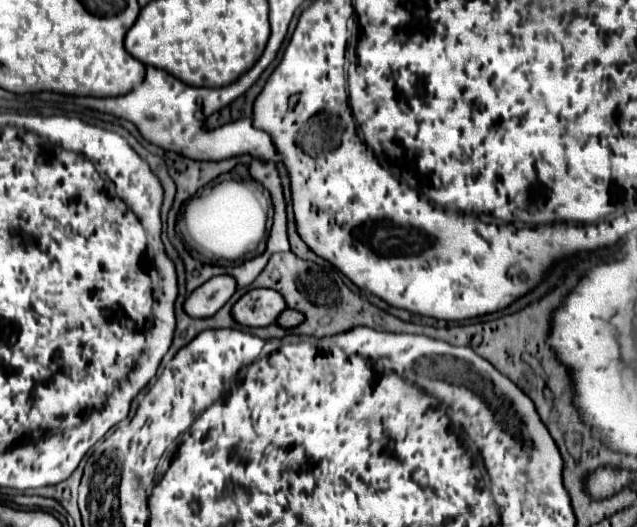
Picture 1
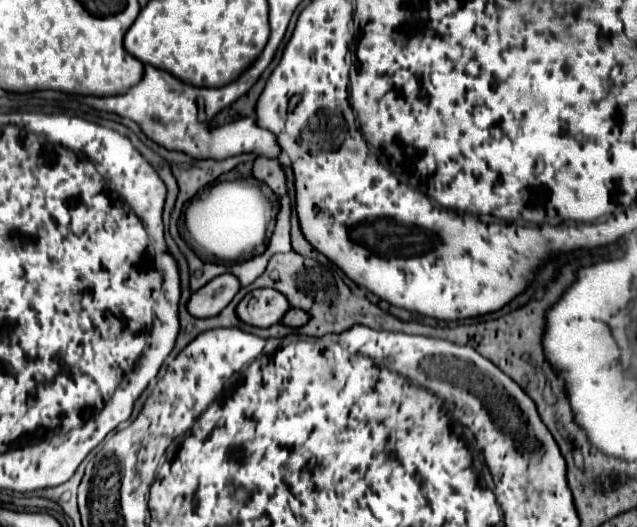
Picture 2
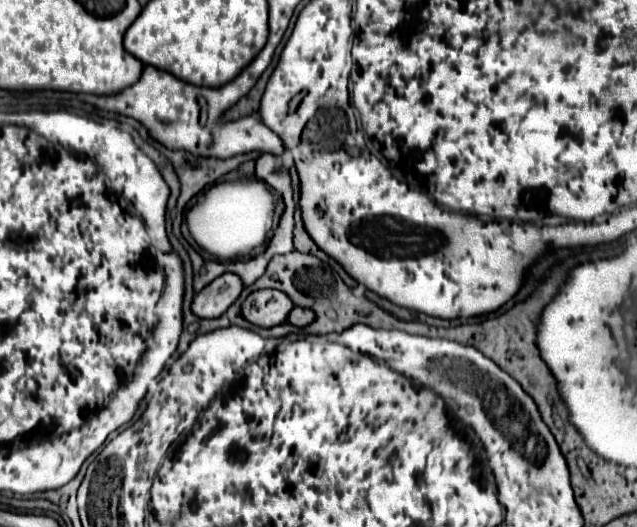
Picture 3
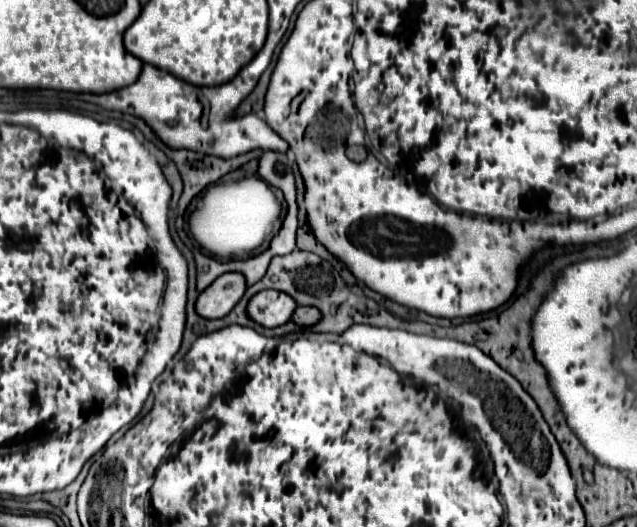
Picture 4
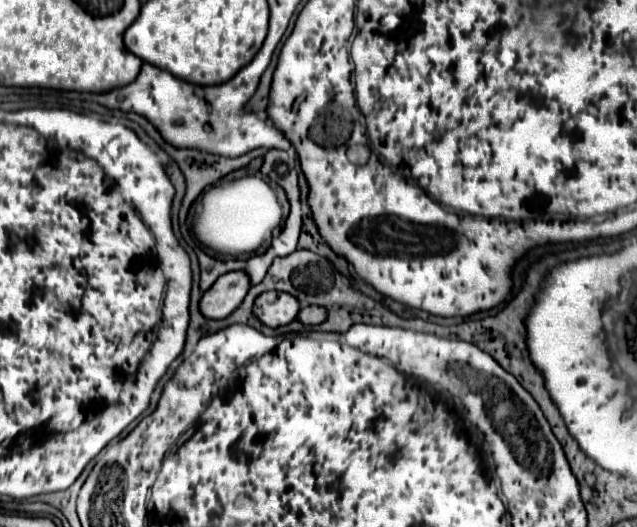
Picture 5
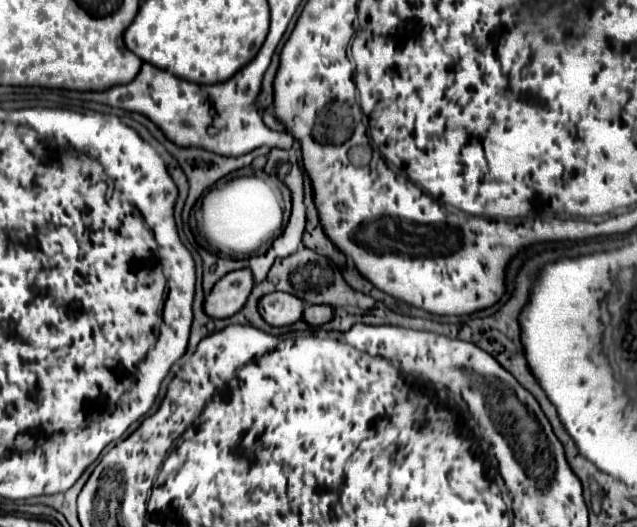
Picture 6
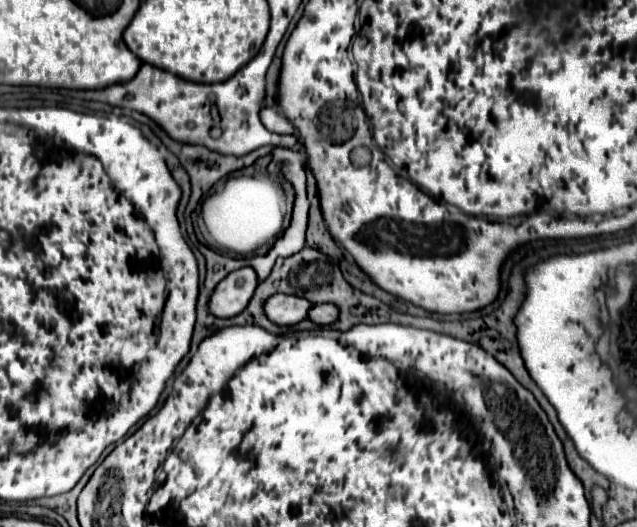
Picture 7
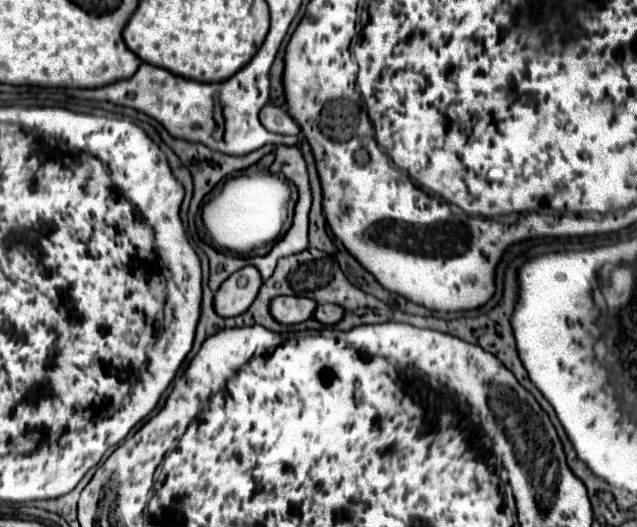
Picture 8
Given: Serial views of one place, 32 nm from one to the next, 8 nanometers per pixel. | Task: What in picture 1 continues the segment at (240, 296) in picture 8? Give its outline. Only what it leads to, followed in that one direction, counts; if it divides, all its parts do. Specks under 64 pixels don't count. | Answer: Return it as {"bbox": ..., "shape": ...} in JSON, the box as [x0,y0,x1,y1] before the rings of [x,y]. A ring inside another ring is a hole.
{"bbox":[184,276,236,318],"shape":[[[214,276],[186,296],[184,312],[190,318],[214,316],[214,312],[218,312],[234,292],[236,284],[232,276]]]}

